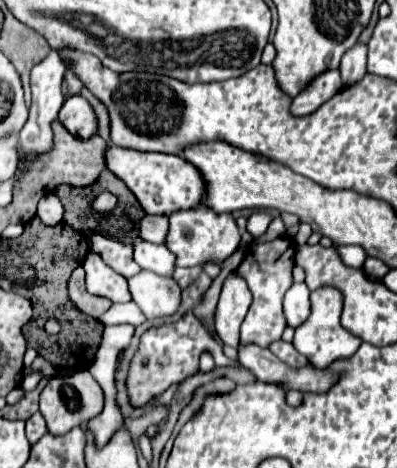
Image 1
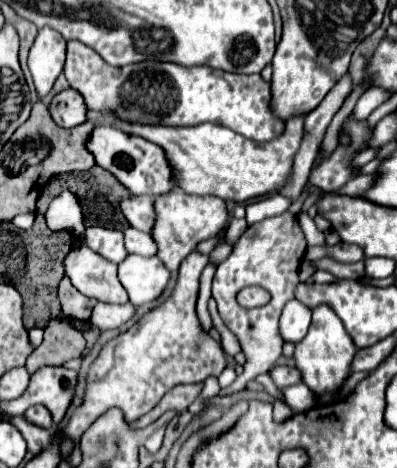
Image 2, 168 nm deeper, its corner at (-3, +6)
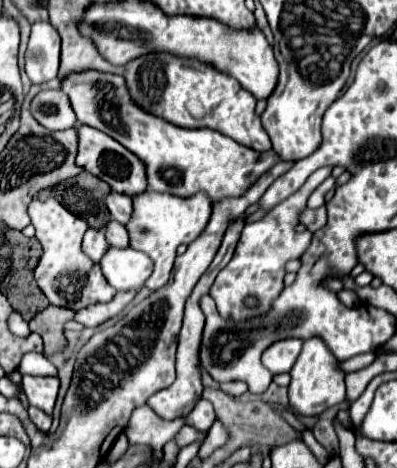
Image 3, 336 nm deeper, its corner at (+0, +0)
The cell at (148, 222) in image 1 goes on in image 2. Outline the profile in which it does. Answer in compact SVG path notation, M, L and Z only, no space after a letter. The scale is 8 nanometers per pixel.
M128 196L120 200L120 210L132 228L150 232L154 224L154 196Z

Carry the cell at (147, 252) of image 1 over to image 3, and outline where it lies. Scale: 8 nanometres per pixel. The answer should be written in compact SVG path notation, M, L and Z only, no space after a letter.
M111 222L109 228L105 228L105 236L107 236L107 242L111 246L117 246L117 248L129 246L129 232L119 222Z

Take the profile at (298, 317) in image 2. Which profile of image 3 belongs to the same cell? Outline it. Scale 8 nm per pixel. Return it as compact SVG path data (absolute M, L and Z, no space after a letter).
M283 338L273 342L261 356L261 364L265 368L269 368L271 374L279 374L279 372L289 372L291 366L295 364L299 352L301 352L303 340L299 338Z

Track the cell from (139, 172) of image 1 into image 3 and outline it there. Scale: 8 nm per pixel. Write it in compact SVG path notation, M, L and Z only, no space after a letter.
M79 126L79 154L77 154L77 166L87 170L89 174L95 174L103 182L111 186L111 190L127 194L127 196L137 196L147 190L147 170L145 164L129 152L125 146L121 146L117 140L111 136L105 136L101 130L89 128L89 126Z

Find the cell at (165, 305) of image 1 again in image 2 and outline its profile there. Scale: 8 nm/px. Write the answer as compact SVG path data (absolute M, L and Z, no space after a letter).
M128 254L118 264L118 280L126 288L132 304L154 302L166 288L170 272L156 256Z

